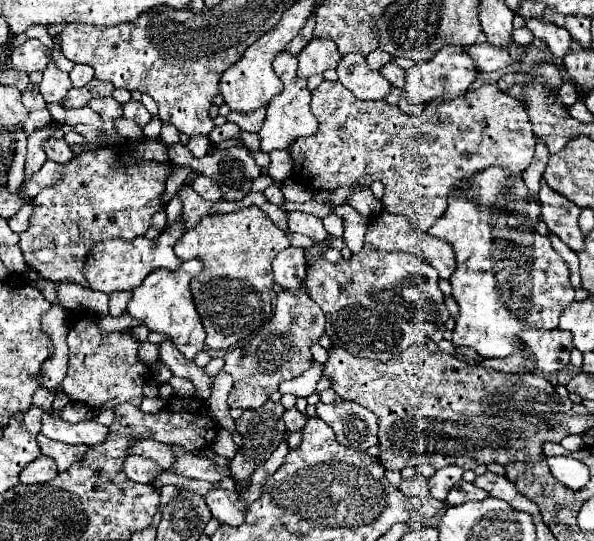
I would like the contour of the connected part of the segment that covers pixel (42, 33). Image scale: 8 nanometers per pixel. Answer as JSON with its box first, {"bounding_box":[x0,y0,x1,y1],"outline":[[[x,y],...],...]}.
{"bounding_box":[25,25,53,47],"outline":[[[35,25],[35,27],[29,27],[25,33],[31,33],[33,37],[41,39],[41,41],[43,41],[47,47],[53,47],[53,39],[51,39],[51,35],[49,35],[47,27],[43,27],[43,25]]]}

